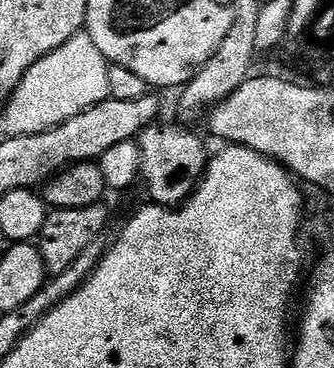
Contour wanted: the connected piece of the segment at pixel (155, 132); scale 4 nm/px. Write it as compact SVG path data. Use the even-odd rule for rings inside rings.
M156 121L140 132L137 140L141 153L141 179L147 182L147 191L151 194L150 202L160 207L179 207L203 180L209 162L209 150L194 135L194 130L183 125L170 127L167 123Z

